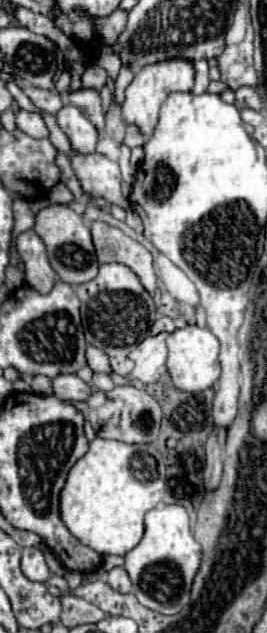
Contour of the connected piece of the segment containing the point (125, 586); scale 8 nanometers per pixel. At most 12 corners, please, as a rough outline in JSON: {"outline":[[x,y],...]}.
{"outline":[[113,568],[109,586],[121,594],[131,592],[131,580],[123,568]]}

